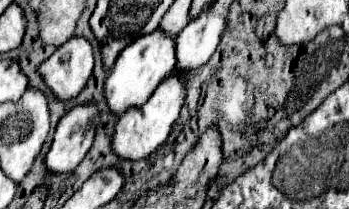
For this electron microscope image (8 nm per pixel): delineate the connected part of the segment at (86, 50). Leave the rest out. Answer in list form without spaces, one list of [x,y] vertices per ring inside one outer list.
[[[74,37],[40,63],[38,73],[58,101],[68,101],[86,87],[92,67],[92,45],[82,37]]]

